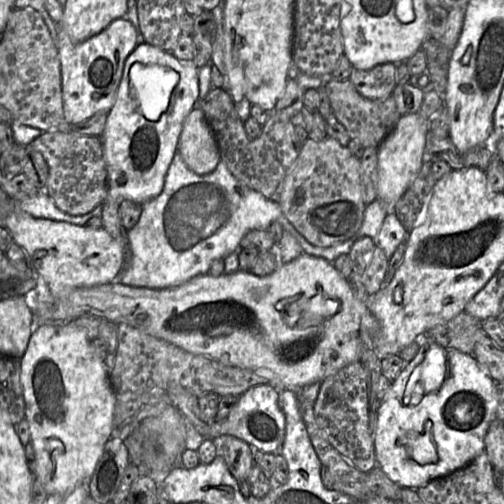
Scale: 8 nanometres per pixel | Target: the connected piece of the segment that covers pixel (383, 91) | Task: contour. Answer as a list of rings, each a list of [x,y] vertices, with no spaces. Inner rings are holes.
[[[384,64],[369,71],[353,68],[349,80],[364,98],[382,100],[391,96],[396,87],[396,66]]]

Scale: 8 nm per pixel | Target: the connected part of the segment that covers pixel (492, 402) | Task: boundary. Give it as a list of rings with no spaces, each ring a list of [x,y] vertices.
[[[431,345],[421,346],[416,356],[401,370],[382,400],[377,412],[374,434],[376,466],[393,482],[403,488],[418,489],[429,481],[449,475],[466,466],[485,451],[484,439],[489,426],[497,418],[498,398],[496,382],[482,368],[473,355],[456,349],[443,348],[446,366],[442,385],[433,392],[424,393],[421,371]]]

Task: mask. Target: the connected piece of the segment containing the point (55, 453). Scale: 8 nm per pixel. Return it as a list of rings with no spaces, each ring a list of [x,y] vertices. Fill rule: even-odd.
[[[73,322],[63,325],[38,324],[31,335],[24,355],[19,359],[21,364],[20,381],[26,404],[25,418],[29,423],[31,443],[34,447],[36,456],[35,478],[42,483],[48,495],[67,495],[72,492],[78,484],[88,481],[93,475],[96,465],[103,455],[107,441],[112,437],[112,427],[116,406],[115,391],[110,382],[110,376],[105,361],[102,361],[98,357],[91,342],[92,341],[90,341],[86,336],[85,331],[78,328]]]

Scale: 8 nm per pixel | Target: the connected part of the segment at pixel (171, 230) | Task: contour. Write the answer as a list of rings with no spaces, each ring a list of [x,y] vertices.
[[[177,151],[167,170],[162,192],[157,197],[142,204],[142,211],[137,224],[127,231],[129,244],[126,262],[124,261],[124,268],[114,282],[150,289],[176,287],[198,275],[208,273],[213,260],[224,259],[229,254],[243,249],[240,248],[240,242],[247,232],[250,230],[267,230],[274,221],[278,221],[283,230],[297,239],[304,253],[333,263],[340,255],[349,254],[354,243],[364,236],[374,239],[376,245],[376,238],[388,213],[390,213],[390,205],[377,198],[366,206],[362,225],[355,235],[336,245],[314,246],[286,219],[278,203],[238,181],[222,160],[211,173],[198,175],[187,167]]]

